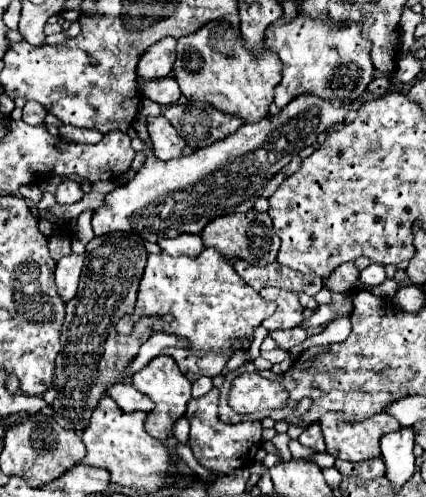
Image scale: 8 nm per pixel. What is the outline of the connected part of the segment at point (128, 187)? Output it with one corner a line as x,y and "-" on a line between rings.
301,94
301,98
293,98
279,114
267,114
261,122
243,124
229,134
229,138
223,138
223,142
213,142
177,160
157,160
151,148
145,146
143,168
133,180
105,194
105,204
93,212
93,232
95,236
133,232
141,234
147,242
185,232
201,234
209,220
253,208
265,184
287,166
295,154
315,144
327,126
343,120
347,112
349,108
335,108
323,98
317,98
317,94

